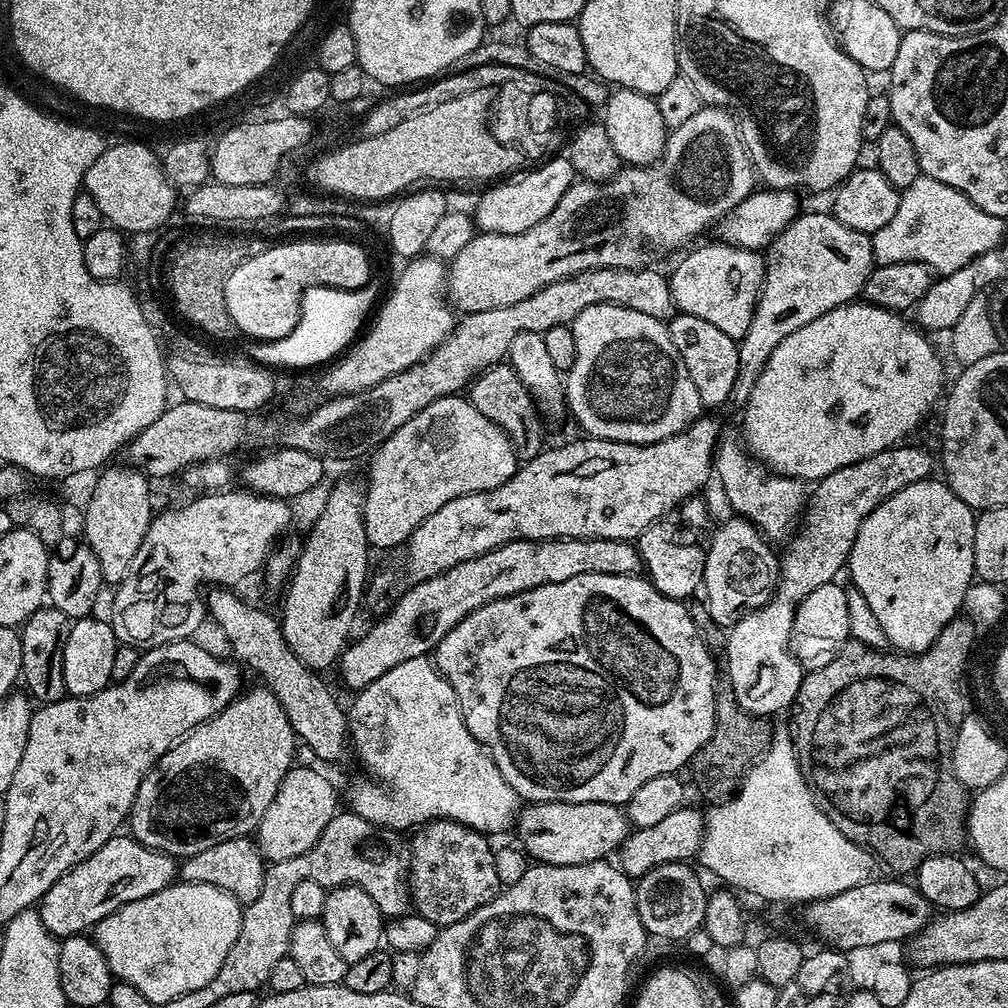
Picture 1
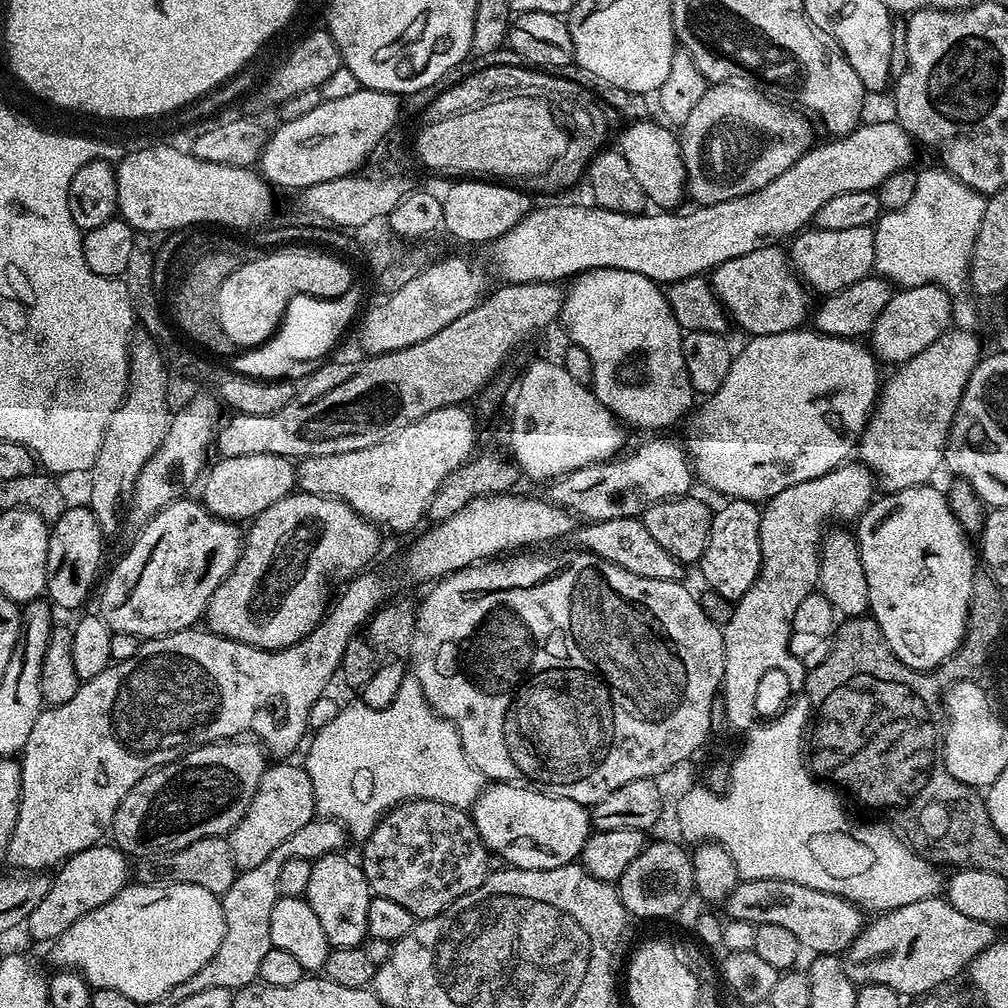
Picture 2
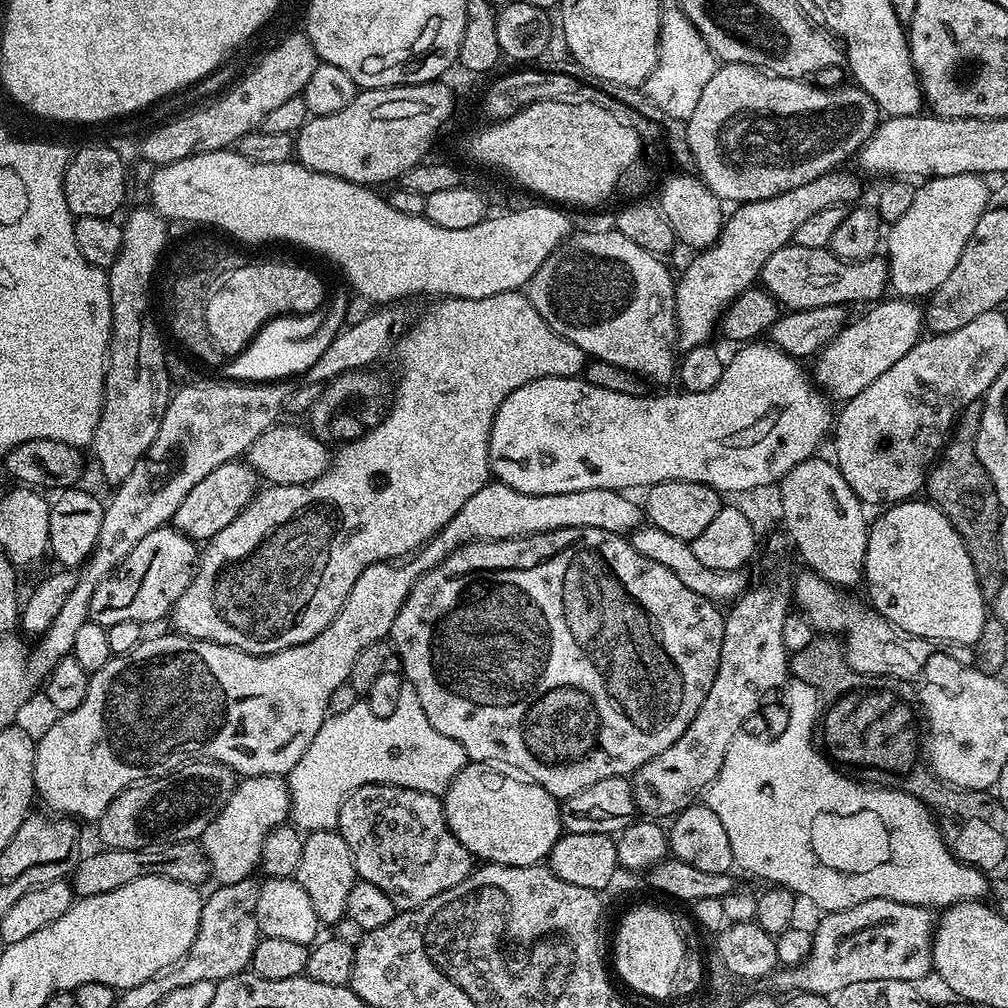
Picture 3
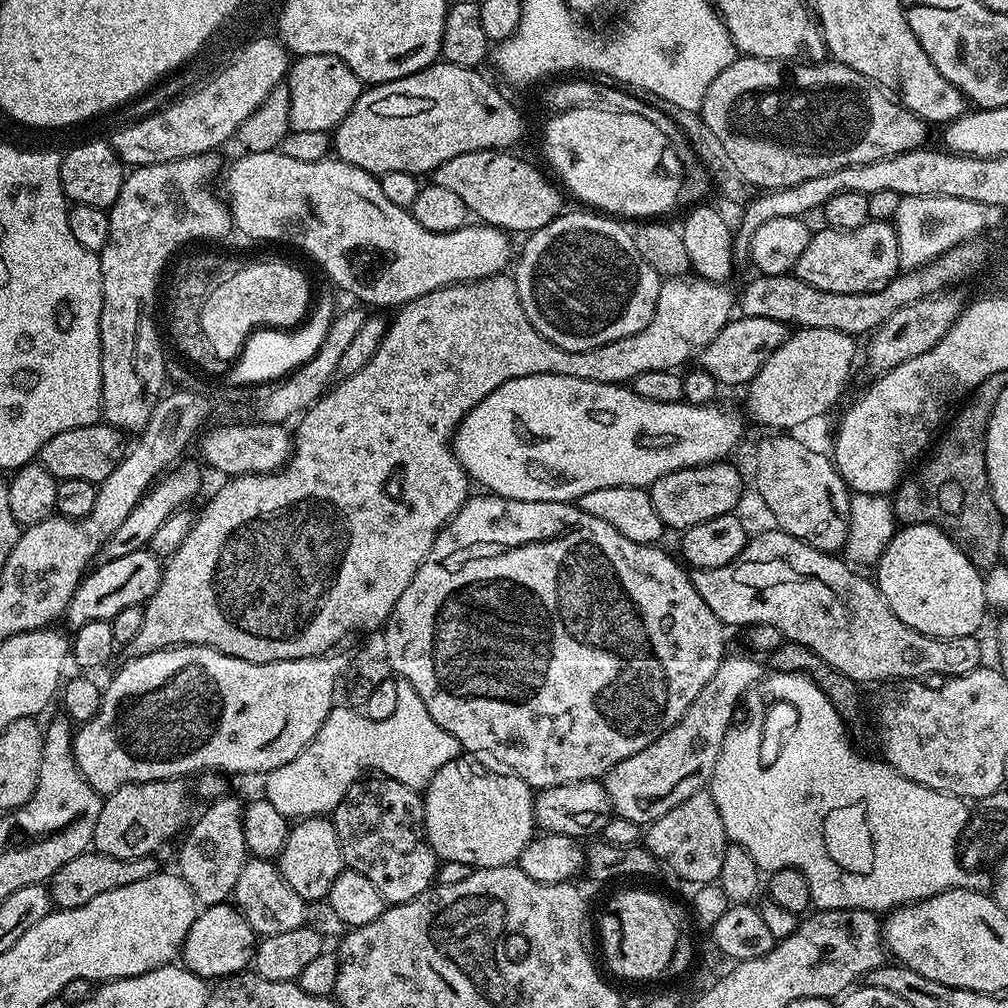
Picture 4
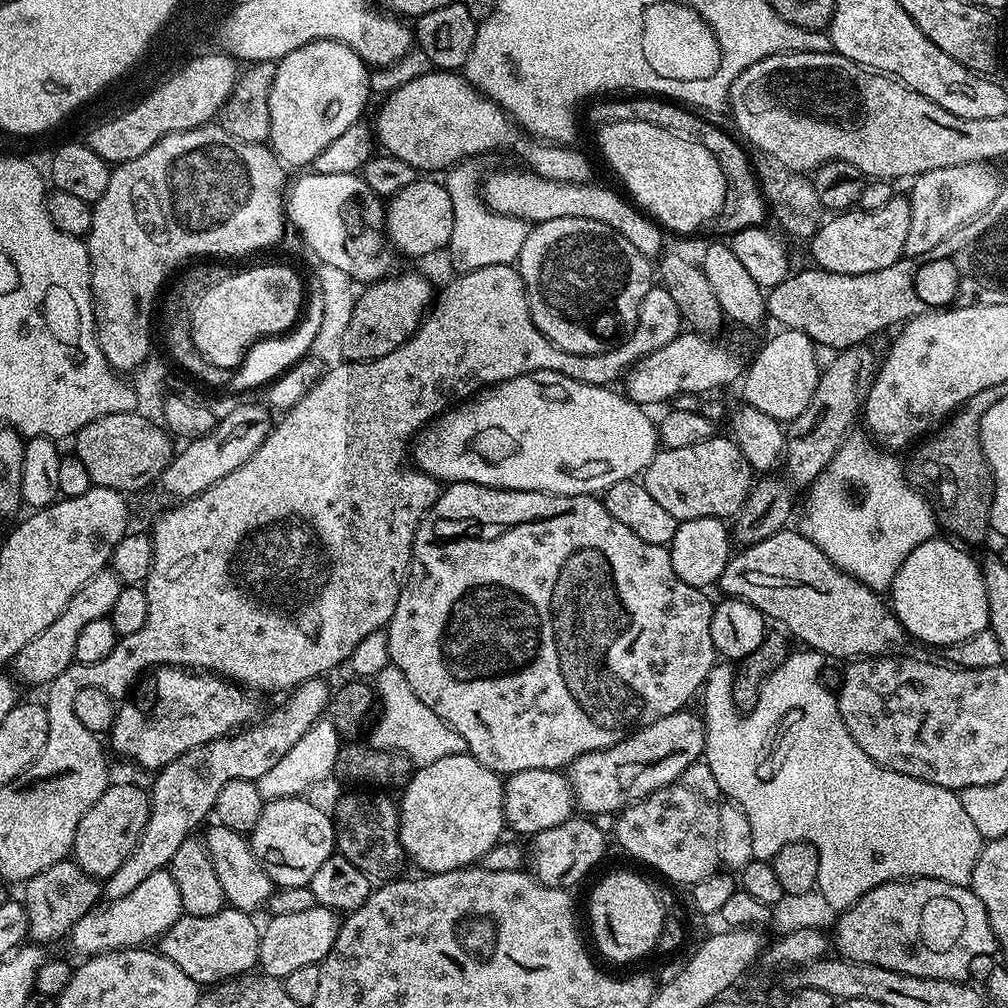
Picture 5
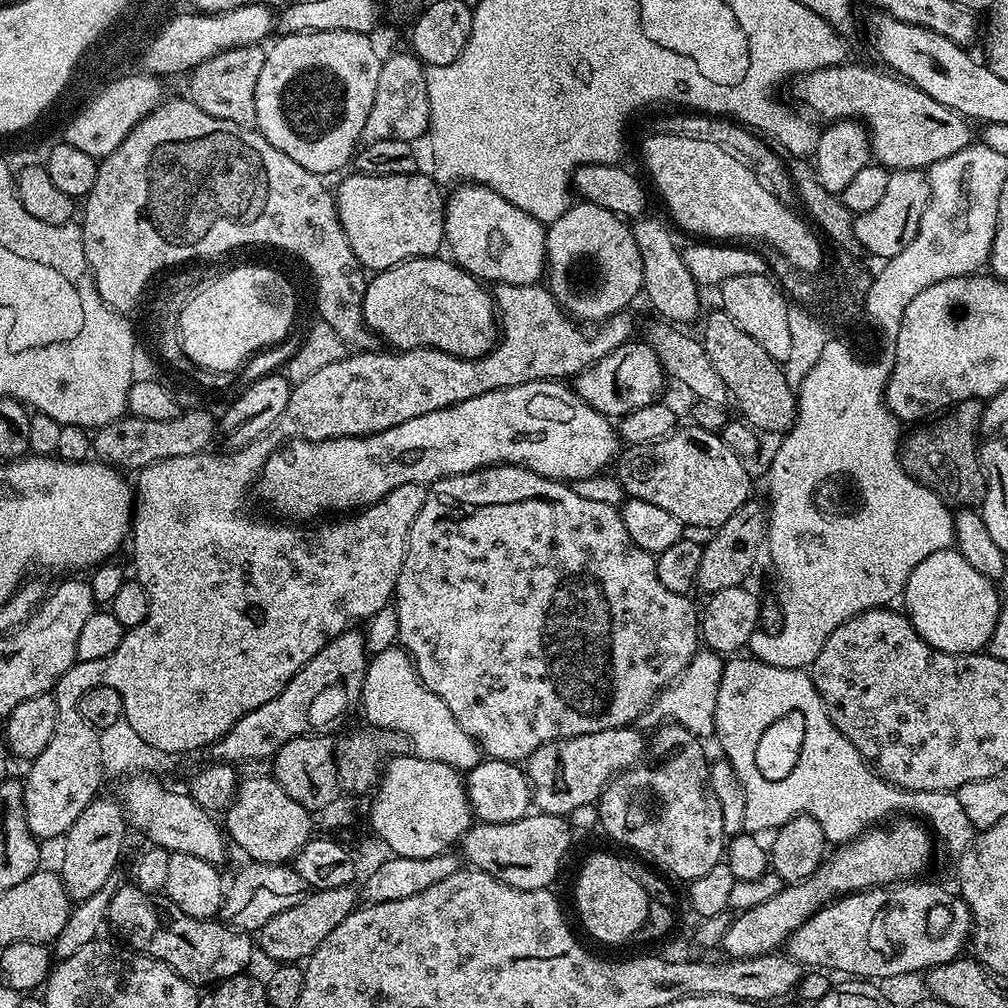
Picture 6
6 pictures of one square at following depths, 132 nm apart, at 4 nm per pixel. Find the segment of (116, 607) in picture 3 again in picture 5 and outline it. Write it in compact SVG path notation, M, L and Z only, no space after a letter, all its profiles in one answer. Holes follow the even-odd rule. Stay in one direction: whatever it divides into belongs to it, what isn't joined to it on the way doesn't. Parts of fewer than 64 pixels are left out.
M111 570L94 574L94 578L90 578L90 582L86 582L86 586L82 586L82 590L78 590L74 598L70 598L66 610L62 610L62 614L58 614L58 618L54 618L54 622L50 622L50 626L46 626L46 630L42 630L42 634L34 638L34 642L26 642L26 646L18 650L14 661L15 679L20 682L25 680L28 684L47 686L54 678L58 678L58 674L62 674L62 670L69 668L76 659L74 642L78 642L82 626L111 617L114 598L118 598L121 587L120 579Z

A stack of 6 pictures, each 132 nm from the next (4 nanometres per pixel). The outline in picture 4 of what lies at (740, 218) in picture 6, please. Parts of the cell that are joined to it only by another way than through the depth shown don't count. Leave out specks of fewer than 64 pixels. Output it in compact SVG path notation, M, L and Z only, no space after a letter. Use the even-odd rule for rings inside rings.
M593 108L557 112L551 118L553 120L544 128L544 156L560 175L559 183L584 203L581 205L616 218L660 218L679 202L680 191L686 188L686 164L684 168L679 154L672 149L673 141L652 123L638 118L638 114Z

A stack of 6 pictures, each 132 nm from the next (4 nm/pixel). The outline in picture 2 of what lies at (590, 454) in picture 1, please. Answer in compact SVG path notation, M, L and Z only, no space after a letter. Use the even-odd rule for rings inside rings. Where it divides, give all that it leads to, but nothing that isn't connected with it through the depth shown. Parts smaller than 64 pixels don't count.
M656 434L653 440L640 444L637 448L629 447L621 451L610 460L601 464L582 466L565 476L557 476L547 485L547 499L553 504L560 504L569 512L575 514L581 521L609 520L610 518L630 518L631 516L643 517L644 511L663 500L673 500L679 496L689 495L693 491L694 473L692 461L686 451L685 445L676 440L671 440L668 434Z

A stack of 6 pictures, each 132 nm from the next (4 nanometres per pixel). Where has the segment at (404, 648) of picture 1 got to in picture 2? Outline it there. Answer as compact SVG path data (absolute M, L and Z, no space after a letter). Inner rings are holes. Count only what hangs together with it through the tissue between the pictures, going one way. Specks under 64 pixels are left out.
M631 516L630 518L610 518L609 520L594 520L584 522L577 527L570 537L571 543L577 549L598 554L614 566L622 566L622 570L630 570L630 574L638 574L642 578L658 578L659 580L680 580L682 565L675 560L658 542L654 542L650 530L646 530L643 519Z

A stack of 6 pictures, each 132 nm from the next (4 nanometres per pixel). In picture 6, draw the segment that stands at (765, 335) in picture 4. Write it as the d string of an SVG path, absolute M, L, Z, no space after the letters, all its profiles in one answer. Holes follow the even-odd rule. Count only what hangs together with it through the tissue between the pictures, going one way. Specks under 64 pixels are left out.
M633 338L626 341L618 350L606 354L594 366L582 370L574 377L574 387L579 396L588 404L589 408L598 410L604 416L609 418L619 418L626 415L627 412L642 410L642 406L650 406L661 399L660 391L664 388L666 373L664 367L660 365L658 354L654 354L652 347L643 339Z

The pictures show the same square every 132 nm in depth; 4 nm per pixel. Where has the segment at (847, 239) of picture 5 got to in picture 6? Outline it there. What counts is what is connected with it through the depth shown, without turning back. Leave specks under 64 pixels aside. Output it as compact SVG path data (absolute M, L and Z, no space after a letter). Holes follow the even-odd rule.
M897 168L889 171L888 177L890 182L886 185L886 194L879 200L878 206L855 217L856 237L861 249L879 258L893 256L910 246L914 234L918 234L918 226L930 198L930 182L921 169Z

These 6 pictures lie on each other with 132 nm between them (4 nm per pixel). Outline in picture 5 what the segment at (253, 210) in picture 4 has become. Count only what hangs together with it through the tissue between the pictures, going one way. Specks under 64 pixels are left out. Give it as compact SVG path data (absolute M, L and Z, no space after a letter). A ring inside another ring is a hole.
M305 171L286 188L286 220L300 231L308 248L324 264L337 268L352 280L361 280L361 285L375 284L393 271L393 249L385 233L379 227L384 223L384 208L381 197L375 196L366 186L363 175L318 174Z

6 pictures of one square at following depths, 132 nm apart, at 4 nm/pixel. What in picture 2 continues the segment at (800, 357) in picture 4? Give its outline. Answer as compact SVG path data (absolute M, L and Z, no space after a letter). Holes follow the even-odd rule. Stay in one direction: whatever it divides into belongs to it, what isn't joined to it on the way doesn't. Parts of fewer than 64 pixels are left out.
M938 284L900 288L893 291L886 310L878 314L870 333L870 347L885 365L899 366L914 354L922 354L930 342L934 342L943 332L949 331L952 321L952 299L948 289Z

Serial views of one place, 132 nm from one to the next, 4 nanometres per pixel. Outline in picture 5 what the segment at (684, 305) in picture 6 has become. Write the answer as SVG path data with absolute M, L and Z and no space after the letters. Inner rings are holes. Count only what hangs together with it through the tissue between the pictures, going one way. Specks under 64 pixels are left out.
M531 170L523 171L496 172L493 176L485 175L483 177L482 199L496 215L515 216L516 219L523 220L532 226L541 224L542 222L550 222L554 218L586 218L588 216L591 220L597 220L606 226L610 226L610 230L621 232L626 238L626 242L630 242L630 246L634 246L634 250L638 250L638 254L649 258L656 258L665 251L665 233L662 231L661 225L657 224L647 212L637 207L627 195L621 194L619 191L616 193L612 188L603 188L602 185L596 184L597 182L586 184L552 182L539 176L537 172Z

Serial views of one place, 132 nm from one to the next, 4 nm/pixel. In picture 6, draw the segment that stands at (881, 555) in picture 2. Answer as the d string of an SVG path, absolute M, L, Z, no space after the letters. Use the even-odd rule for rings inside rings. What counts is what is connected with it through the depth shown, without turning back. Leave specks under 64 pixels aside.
M947 548L930 554L930 558L922 558L922 562L914 566L902 593L902 608L916 632L931 648L952 652L956 656L976 654L987 649L988 639L994 634L994 626L998 622L1002 597L996 593L996 587L993 581L978 574L978 570L974 570L960 552Z

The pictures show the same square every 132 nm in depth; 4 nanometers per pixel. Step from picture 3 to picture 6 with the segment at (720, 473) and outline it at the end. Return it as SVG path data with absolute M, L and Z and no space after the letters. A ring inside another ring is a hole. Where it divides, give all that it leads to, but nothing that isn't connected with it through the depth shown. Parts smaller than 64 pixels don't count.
M531 380L518 386L510 386L502 390L490 390L486 394L478 394L474 398L466 398L466 402L455 406L446 406L442 410L430 410L430 414L422 414L418 418L410 418L410 422L402 422L393 428L387 428L381 432L375 432L369 436L334 436L326 440L289 440L283 446L270 454L270 458L264 463L264 470L260 473L255 485L254 492L260 495L260 500L268 508L273 508L280 518L295 518L300 522L308 522L319 512L332 512L328 514L348 514L353 510L369 508L371 504L377 504L383 496L390 494L398 486L407 484L423 484L430 486L436 480L447 476L461 476L467 472L473 472L479 468L487 468L497 464L518 464L521 468L529 468L543 476L549 476L551 480L576 482L572 480L588 480L596 476L604 467L611 465L617 459L618 432L613 421L604 416L598 410L589 408L588 404L578 395L575 387L559 380Z

